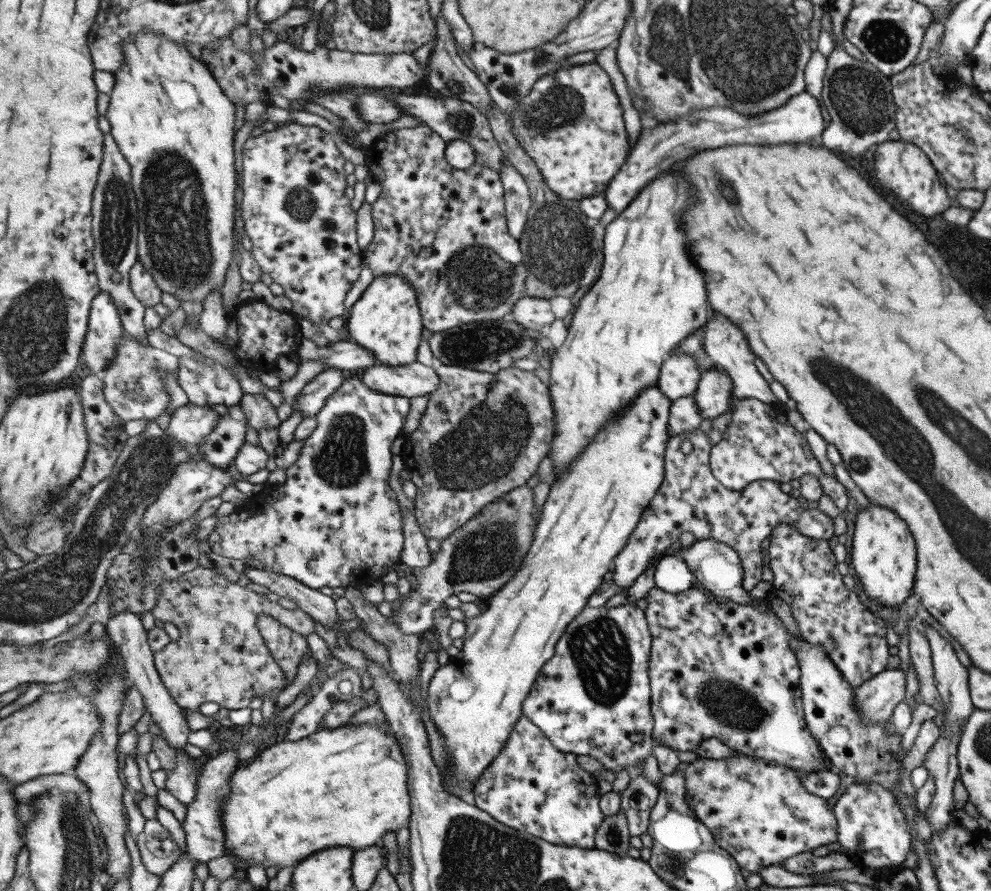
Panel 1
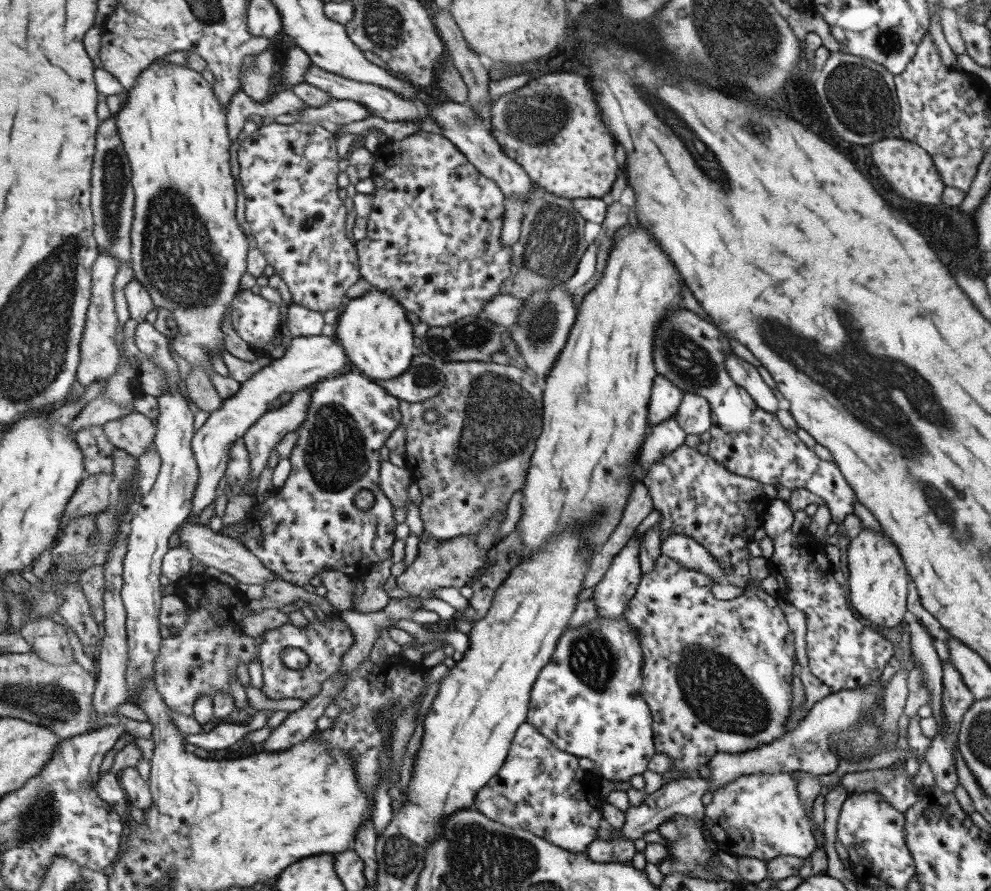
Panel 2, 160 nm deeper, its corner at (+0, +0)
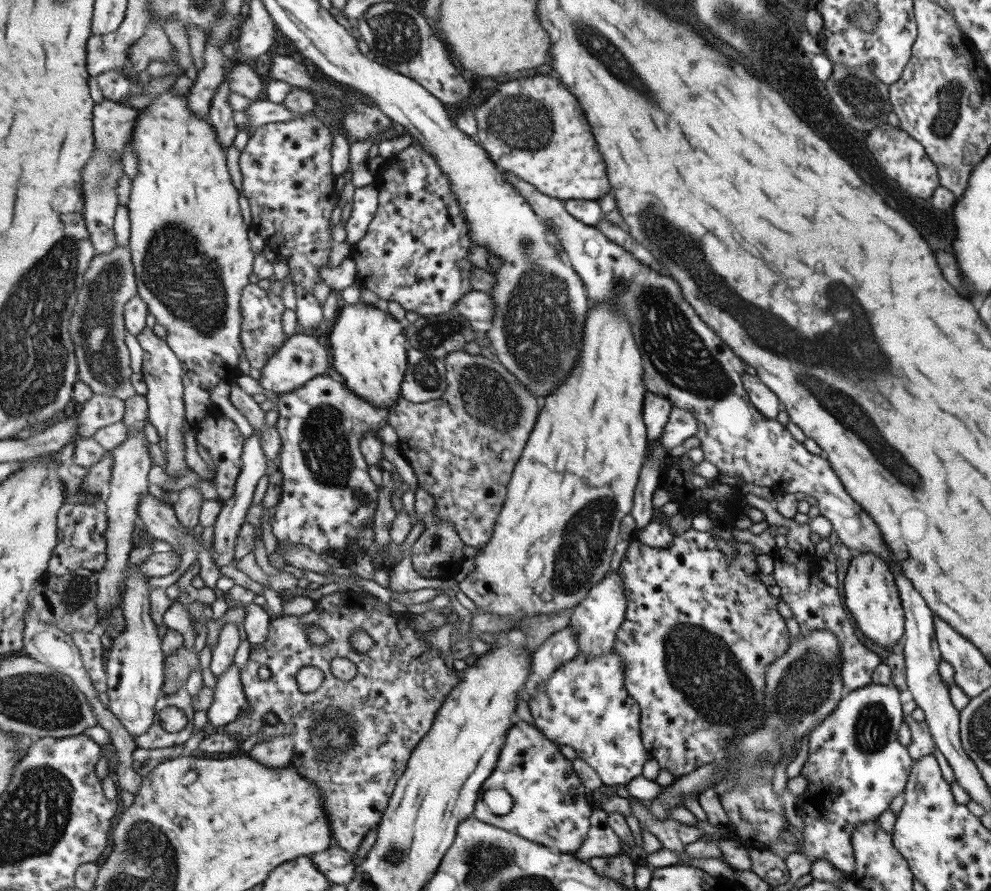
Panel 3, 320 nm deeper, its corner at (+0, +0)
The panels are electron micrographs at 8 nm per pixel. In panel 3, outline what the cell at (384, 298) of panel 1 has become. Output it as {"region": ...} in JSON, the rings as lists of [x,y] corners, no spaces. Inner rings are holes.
{"region":[[[342,304],[329,331],[332,365],[347,386],[377,408],[391,408],[402,398],[402,385],[410,367],[405,322],[395,320],[382,305]]]}

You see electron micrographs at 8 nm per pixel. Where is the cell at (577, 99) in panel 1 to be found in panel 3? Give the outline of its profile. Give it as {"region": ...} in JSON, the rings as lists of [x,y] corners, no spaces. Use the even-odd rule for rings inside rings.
{"region":[[[535,73],[535,78],[513,80],[503,84],[499,90],[477,109],[478,137],[495,164],[503,171],[523,179],[549,196],[566,202],[571,199],[601,199],[609,192],[605,164],[595,150],[595,142],[589,124],[583,118],[579,100],[570,88],[562,83],[558,75]]]}

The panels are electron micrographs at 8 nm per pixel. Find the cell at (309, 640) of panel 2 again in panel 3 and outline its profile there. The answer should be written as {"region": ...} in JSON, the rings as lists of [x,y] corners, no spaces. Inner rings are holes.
{"region":[[[343,587],[339,592],[323,596],[305,616],[272,620],[265,644],[257,650],[251,650],[250,659],[240,671],[251,710],[237,722],[231,722],[224,727],[229,736],[241,742],[257,734],[260,734],[257,743],[286,734],[294,738],[295,750],[291,765],[296,766],[303,776],[320,788],[336,845],[348,850],[351,855],[361,846],[367,832],[378,830],[398,780],[407,770],[413,751],[433,728],[435,717],[448,696],[462,682],[461,672],[447,666],[441,656],[441,650],[429,648],[423,640],[426,632],[439,630],[449,624],[447,609],[429,610],[418,615],[417,620],[410,620],[407,613],[389,614],[386,608],[367,600],[365,594]],[[311,625],[325,628],[331,636],[331,643],[313,645],[306,633]],[[359,629],[369,631],[376,638],[374,650],[367,653],[355,651],[351,638]],[[337,657],[349,659],[356,665],[357,674],[350,681],[340,680],[335,676],[335,672],[331,672],[331,664],[335,664]],[[261,666],[266,666],[270,671],[267,680],[259,679]],[[304,666],[316,666],[325,673],[325,680],[319,690],[304,693],[300,689],[297,675]],[[267,713],[275,714],[279,722],[273,726],[266,725],[263,716]]]}

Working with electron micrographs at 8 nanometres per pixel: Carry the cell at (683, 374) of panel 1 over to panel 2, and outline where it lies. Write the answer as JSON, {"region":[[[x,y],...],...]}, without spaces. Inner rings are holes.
{"region":[[[656,375],[650,388],[650,399],[646,408],[647,420],[651,426],[667,420],[681,402],[681,392],[665,377]]]}

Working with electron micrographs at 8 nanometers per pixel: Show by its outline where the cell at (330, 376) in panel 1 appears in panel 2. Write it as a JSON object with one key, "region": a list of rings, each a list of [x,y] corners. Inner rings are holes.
{"region":[[[315,385],[308,386],[305,390],[295,392],[291,399],[282,404],[280,408],[273,411],[267,410],[266,413],[258,419],[256,423],[253,423],[253,426],[245,433],[243,439],[246,442],[250,454],[250,478],[252,480],[259,480],[259,476],[261,476],[263,470],[267,468],[269,456],[271,456],[269,452],[273,452],[273,448],[276,448],[287,434],[296,431],[305,422],[310,407],[310,400],[312,399],[310,398],[310,394],[312,393],[314,386]]]}

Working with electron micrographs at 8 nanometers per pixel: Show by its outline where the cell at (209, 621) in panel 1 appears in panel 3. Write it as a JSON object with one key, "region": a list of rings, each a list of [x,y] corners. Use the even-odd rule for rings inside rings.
{"region":[[[181,647],[177,653],[167,657],[163,695],[185,689],[189,674],[195,669],[199,669],[199,653],[193,647],[190,650]]]}

